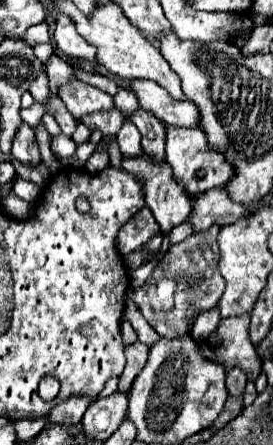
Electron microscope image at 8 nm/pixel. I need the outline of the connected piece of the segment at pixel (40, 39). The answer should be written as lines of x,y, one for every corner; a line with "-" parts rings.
46,22
39,23
39,25
31,27
31,29
35,29
35,37
33,37
29,31
25,31
25,35
21,35
21,37
17,37
17,39
27,41
27,45
31,45
31,47
50,41
49,27
47,27

